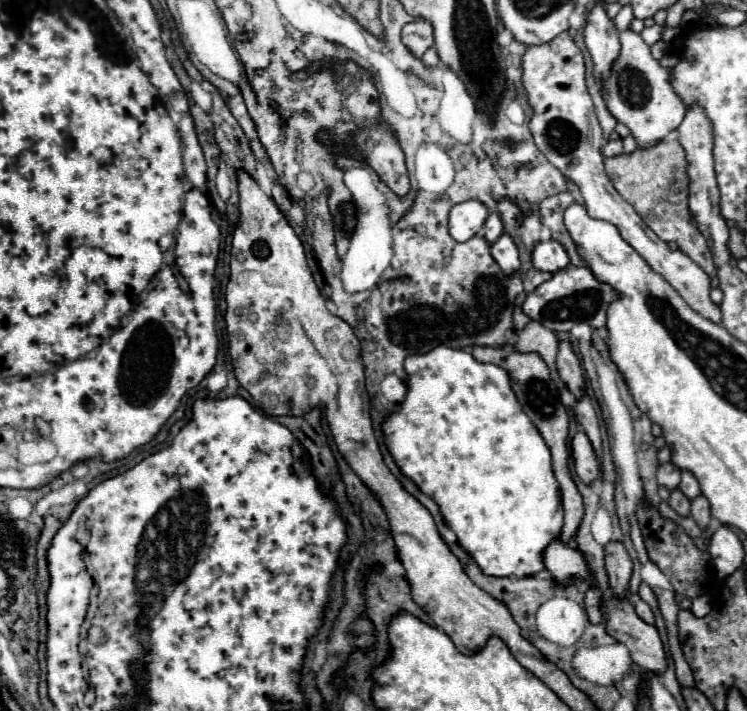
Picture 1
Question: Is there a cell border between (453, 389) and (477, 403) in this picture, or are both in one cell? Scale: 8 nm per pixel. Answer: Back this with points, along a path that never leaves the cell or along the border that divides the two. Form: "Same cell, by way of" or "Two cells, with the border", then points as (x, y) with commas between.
Same cell, by way of (466, 395)

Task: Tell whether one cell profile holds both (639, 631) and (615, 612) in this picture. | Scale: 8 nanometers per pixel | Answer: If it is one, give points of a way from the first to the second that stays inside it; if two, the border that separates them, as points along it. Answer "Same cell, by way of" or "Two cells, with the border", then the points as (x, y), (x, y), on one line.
Same cell, by way of (629, 620)

